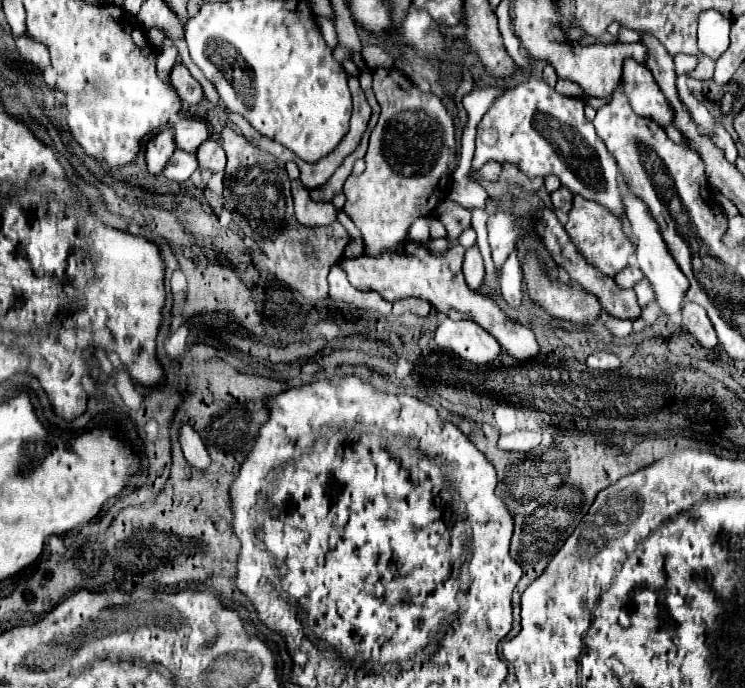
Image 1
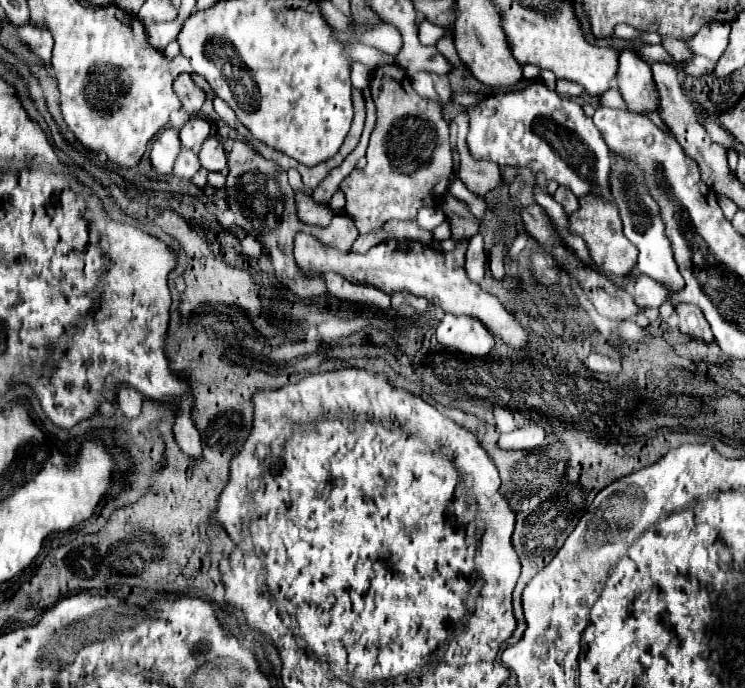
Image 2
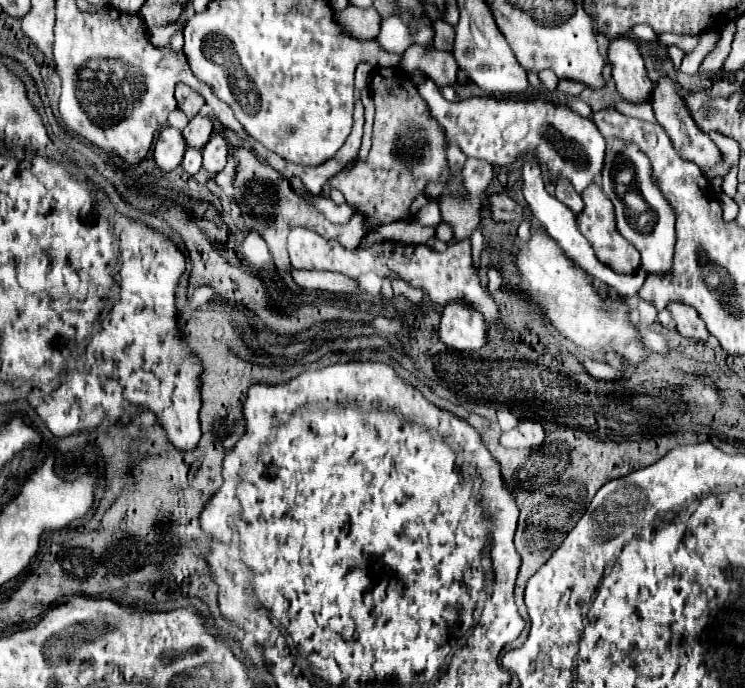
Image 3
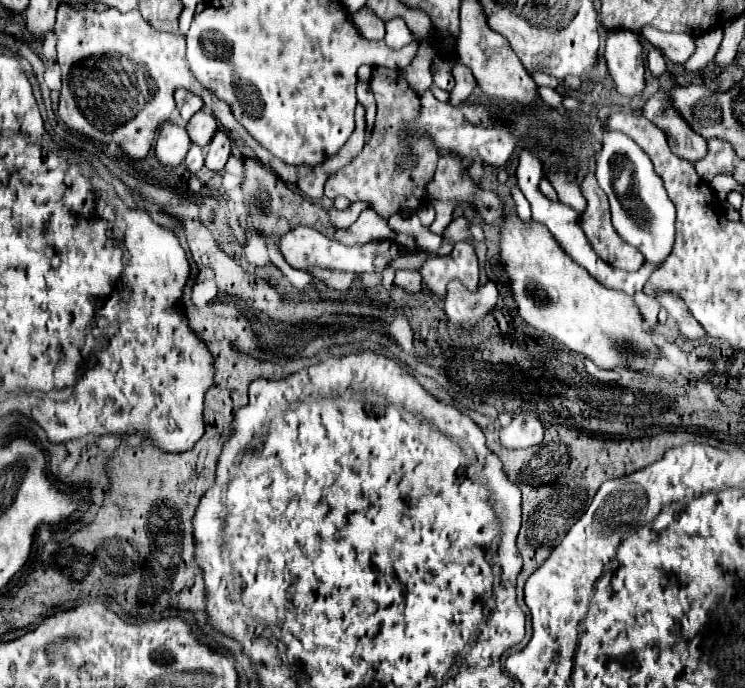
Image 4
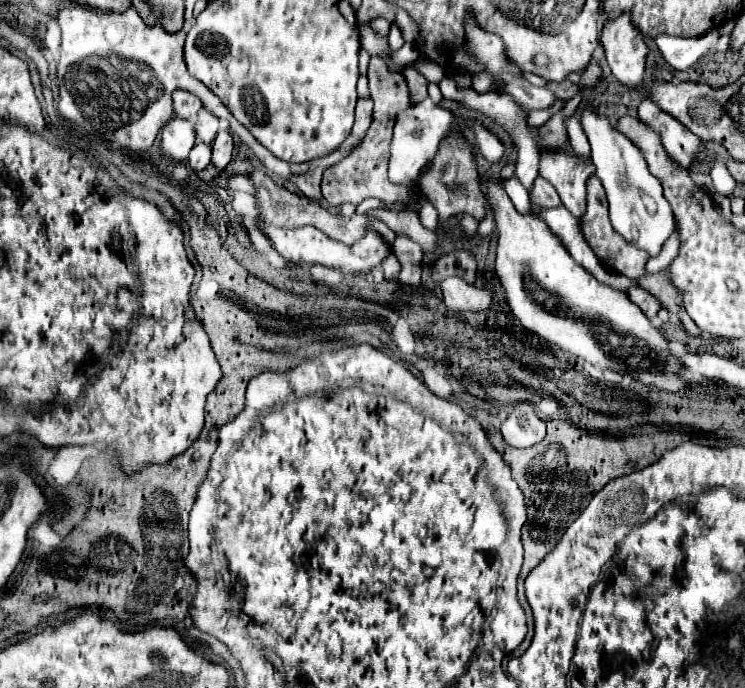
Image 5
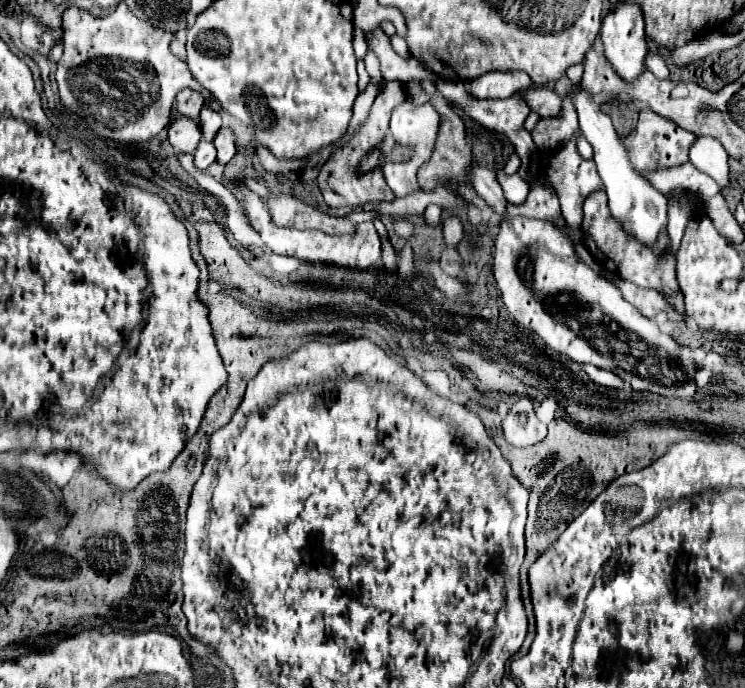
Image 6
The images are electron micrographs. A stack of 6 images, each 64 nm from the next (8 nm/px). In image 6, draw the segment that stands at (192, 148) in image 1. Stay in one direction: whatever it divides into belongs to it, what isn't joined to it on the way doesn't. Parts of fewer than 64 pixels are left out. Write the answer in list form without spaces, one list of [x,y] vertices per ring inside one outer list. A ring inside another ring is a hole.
[[[206,104],[200,112],[200,128],[202,128],[202,136],[206,140],[212,140],[216,136],[216,132],[222,126],[222,118],[218,114],[218,110],[214,110],[210,104]]]

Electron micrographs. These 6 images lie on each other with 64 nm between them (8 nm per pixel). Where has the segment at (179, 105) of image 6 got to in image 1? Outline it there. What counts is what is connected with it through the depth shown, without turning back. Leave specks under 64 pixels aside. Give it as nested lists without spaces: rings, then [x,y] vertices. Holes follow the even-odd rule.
[[[182,60],[176,62],[176,66],[172,68],[172,84],[178,90],[178,96],[182,98],[182,102],[186,104],[196,104],[202,98],[202,86],[200,82],[188,72],[188,68],[182,64]]]

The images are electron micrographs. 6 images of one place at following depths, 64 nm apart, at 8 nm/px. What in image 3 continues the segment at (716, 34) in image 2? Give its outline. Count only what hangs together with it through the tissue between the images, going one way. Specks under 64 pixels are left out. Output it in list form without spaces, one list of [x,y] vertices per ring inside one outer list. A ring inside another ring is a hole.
[[[660,34],[658,36],[658,42],[666,46],[670,44],[676,44],[680,46],[686,54],[690,54],[696,46],[698,46],[698,40],[700,40],[699,35],[684,35],[684,34]]]

